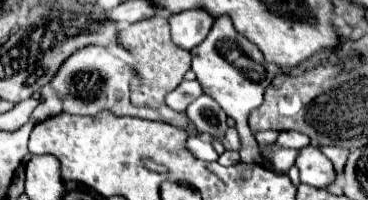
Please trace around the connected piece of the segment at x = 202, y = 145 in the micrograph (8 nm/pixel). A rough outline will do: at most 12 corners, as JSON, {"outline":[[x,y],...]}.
{"outline":[[187,138],[185,146],[201,160],[217,160],[219,154],[213,150],[211,140]]}

